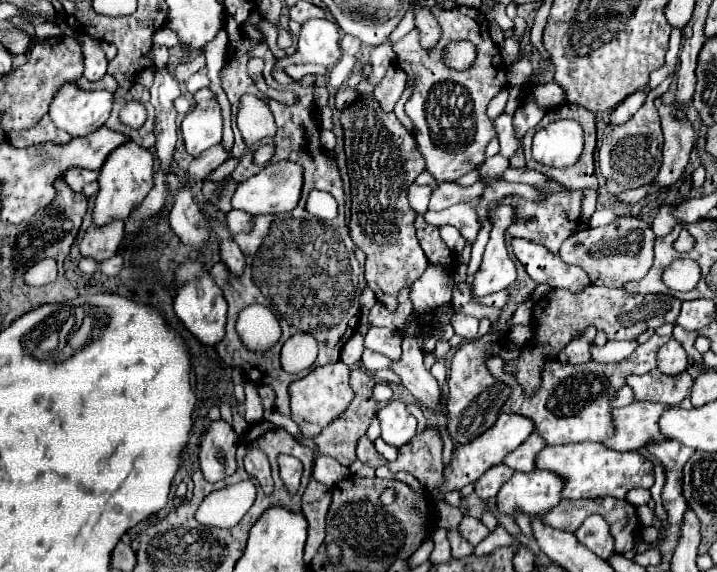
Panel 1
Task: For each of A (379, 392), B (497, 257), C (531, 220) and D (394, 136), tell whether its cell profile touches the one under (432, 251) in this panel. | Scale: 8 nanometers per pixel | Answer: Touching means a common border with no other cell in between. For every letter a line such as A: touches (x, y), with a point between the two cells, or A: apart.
A: apart
B: apart
C: apart
D: touches (418, 240)

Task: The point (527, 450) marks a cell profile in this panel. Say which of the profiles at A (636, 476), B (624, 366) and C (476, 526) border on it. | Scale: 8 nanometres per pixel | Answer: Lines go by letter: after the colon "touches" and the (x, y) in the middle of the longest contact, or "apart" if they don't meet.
A: touches (537, 456)
B: touches (541, 436)
C: apart

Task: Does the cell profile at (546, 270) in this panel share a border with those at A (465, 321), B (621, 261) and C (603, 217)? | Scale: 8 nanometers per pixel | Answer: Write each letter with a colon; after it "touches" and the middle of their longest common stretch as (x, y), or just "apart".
A: apart
B: touches (575, 265)
C: apart

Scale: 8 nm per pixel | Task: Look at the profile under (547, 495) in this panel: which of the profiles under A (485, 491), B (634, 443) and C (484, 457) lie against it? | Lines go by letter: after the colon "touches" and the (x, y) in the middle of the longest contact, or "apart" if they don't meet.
A: touches (504, 483)
B: apart
C: apart

